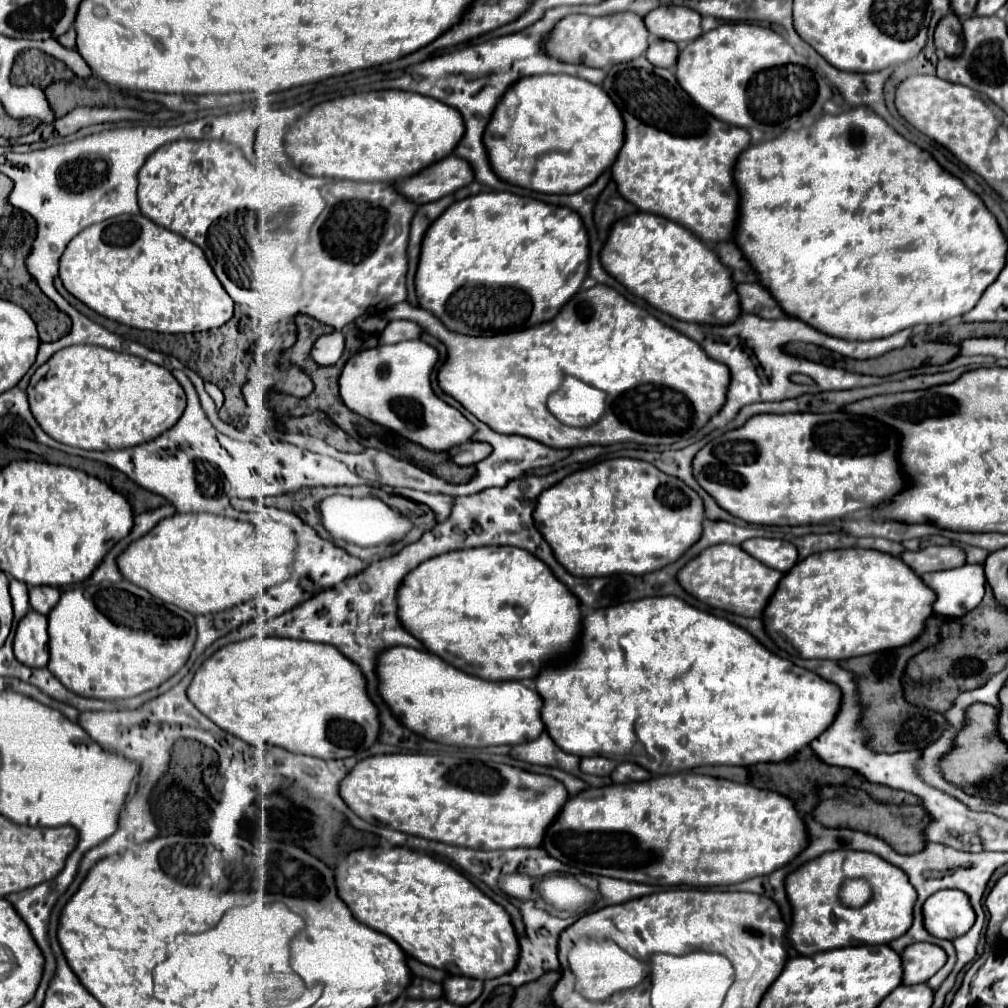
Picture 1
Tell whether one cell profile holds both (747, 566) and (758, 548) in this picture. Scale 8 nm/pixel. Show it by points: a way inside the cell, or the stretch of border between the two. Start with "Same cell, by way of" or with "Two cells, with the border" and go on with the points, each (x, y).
Two cells, with the border (740, 546), (746, 553), (760, 561), (760, 563), (783, 574)

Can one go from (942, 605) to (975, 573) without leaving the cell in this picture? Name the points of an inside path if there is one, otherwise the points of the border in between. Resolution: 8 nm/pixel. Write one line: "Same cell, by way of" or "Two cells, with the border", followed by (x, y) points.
Same cell, by way of (960, 589)

